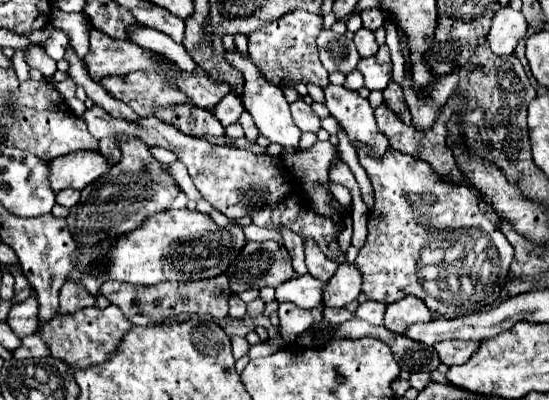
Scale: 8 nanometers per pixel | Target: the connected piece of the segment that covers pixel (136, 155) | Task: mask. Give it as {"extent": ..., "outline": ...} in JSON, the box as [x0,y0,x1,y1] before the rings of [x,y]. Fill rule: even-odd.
{"extent":[66,136,180,246],"outline":[[[122,136],[122,140],[116,144],[122,152],[120,162],[82,190],[78,204],[70,208],[66,218],[68,230],[80,246],[92,246],[104,238],[142,226],[148,216],[170,208],[180,192],[174,176],[168,172],[168,166],[150,154],[150,146],[146,142],[138,140],[136,136]]]}

